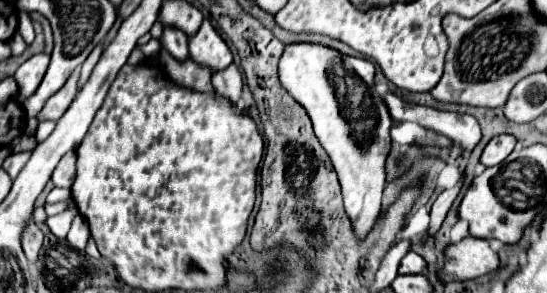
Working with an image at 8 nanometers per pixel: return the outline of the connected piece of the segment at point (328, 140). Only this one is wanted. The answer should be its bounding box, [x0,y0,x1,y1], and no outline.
[280,45,392,239]

